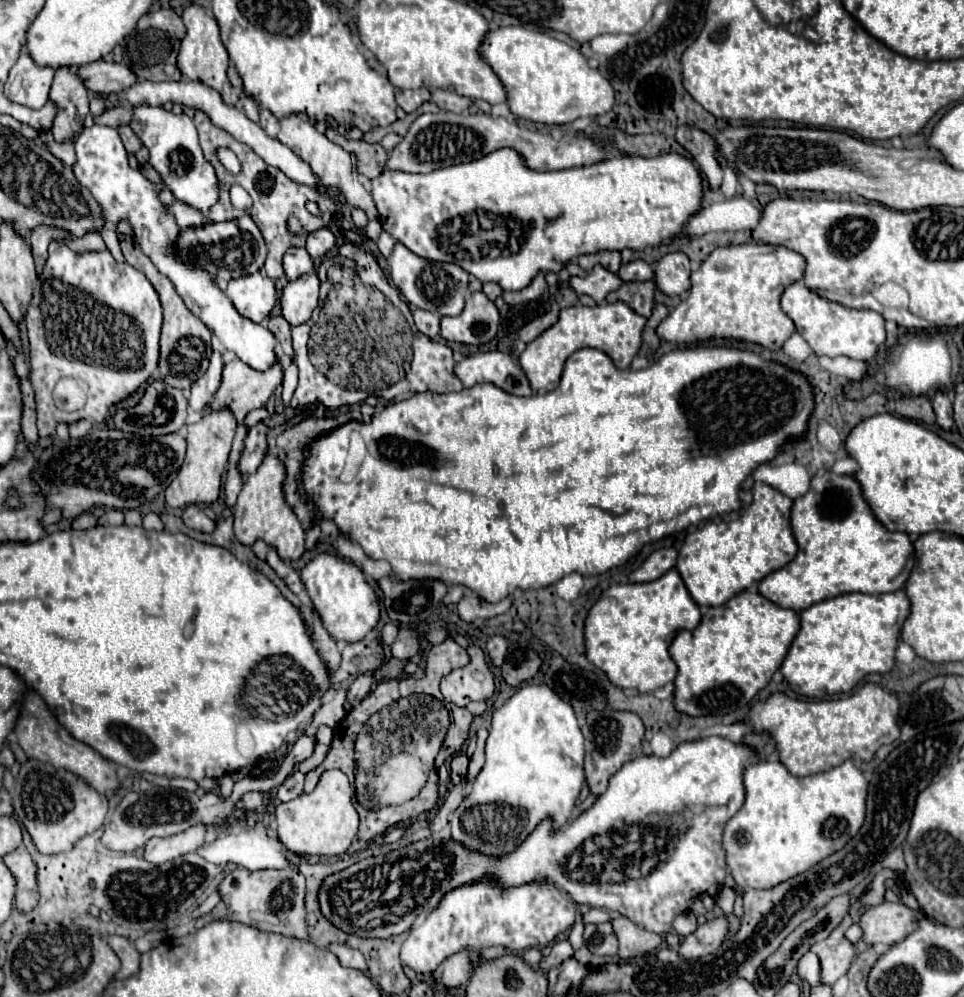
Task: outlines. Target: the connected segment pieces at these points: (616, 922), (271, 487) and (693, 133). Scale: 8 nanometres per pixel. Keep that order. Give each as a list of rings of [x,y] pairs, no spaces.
[[[614,916],[610,922],[612,922],[614,934],[618,936],[618,942],[620,942],[618,956],[622,960],[630,960],[630,958],[636,958],[640,954],[654,952],[662,944],[662,938],[658,934],[648,932],[644,928],[638,928],[626,916]]]
[[[266,454],[260,468],[256,470],[256,474],[248,476],[238,496],[238,502],[234,506],[234,534],[236,540],[244,546],[252,546],[256,540],[264,540],[270,548],[278,552],[278,556],[282,556],[282,560],[292,562],[304,554],[304,530],[294,512],[284,504],[282,482],[284,482],[282,462]]]
[[[680,126],[676,130],[676,142],[692,154],[694,162],[700,166],[700,172],[708,180],[708,188],[718,190],[722,184],[722,168],[714,156],[714,140],[694,126]]]

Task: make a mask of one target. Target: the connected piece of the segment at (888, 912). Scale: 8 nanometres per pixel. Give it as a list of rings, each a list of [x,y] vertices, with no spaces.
[[[882,902],[868,908],[860,916],[860,928],[864,932],[862,940],[866,944],[896,944],[916,928],[916,918],[920,912],[910,910],[902,902]]]

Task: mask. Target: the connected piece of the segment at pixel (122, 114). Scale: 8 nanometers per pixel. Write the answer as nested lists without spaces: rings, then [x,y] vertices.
[[[124,107],[107,109],[102,115],[94,117],[94,122],[100,125],[107,125],[117,128],[120,125],[129,124],[132,112]]]

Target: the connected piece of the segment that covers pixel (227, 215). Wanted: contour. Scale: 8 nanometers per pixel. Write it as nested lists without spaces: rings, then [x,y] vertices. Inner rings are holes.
[[[196,110],[196,112],[194,112],[194,124],[196,124],[198,134],[200,134],[200,146],[202,146],[202,150],[204,150],[204,156],[206,156],[206,160],[214,166],[216,176],[218,176],[218,182],[220,182],[220,200],[218,200],[218,204],[214,204],[214,206],[210,208],[210,214],[208,214],[210,220],[212,220],[212,222],[224,222],[224,220],[234,220],[234,218],[238,218],[238,216],[242,214],[242,212],[236,210],[236,208],[232,206],[232,202],[230,202],[230,188],[232,188],[234,184],[240,184],[240,186],[252,196],[252,200],[254,200],[254,206],[248,208],[246,212],[248,212],[250,218],[256,222],[256,226],[260,228],[262,236],[264,236],[264,240],[266,240],[266,246],[268,246],[268,258],[266,258],[266,266],[264,266],[264,268],[266,268],[266,274],[268,274],[270,278],[280,278],[280,276],[284,276],[284,270],[282,270],[282,256],[284,256],[286,248],[290,248],[290,246],[294,246],[294,244],[296,244],[296,246],[304,246],[304,240],[306,240],[306,236],[308,236],[310,232],[314,232],[316,228],[328,226],[328,224],[330,224],[330,216],[338,212],[336,204],[334,204],[332,200],[328,200],[328,198],[322,198],[322,196],[320,196],[314,188],[310,188],[310,186],[294,184],[294,180],[290,180],[282,170],[268,166],[252,148],[246,148],[246,144],[242,144],[240,140],[234,140],[234,136],[230,136],[228,132],[222,132],[222,128],[210,124],[210,118],[206,116],[206,112],[198,112],[198,110]],[[218,146],[230,148],[230,150],[236,152],[236,156],[240,158],[240,162],[242,162],[242,172],[240,172],[238,176],[228,174],[228,172],[224,170],[224,166],[218,162],[216,152],[214,152]],[[308,200],[318,202],[318,206],[320,206],[320,210],[322,210],[322,216],[314,216],[314,214],[310,214],[310,212],[306,210],[304,204],[306,204]],[[290,216],[296,216],[296,218],[300,220],[300,224],[302,224],[300,234],[292,234],[292,232],[288,230],[288,218],[290,218]]]

